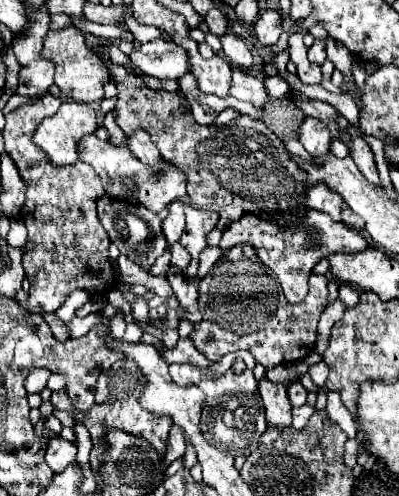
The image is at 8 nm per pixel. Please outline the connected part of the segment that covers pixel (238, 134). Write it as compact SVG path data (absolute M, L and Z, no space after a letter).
M105 60L105 64L111 70L113 82L117 86L117 106L115 106L117 126L127 136L131 136L137 130L149 132L149 136L153 138L153 144L157 146L157 150L161 152L165 162L177 166L187 176L187 194L189 194L193 206L197 206L197 208L231 206L231 204L235 206L235 200L249 200L257 208L257 212L253 212L253 214L261 216L265 222L271 222L279 228L291 228L297 224L307 228L307 224L303 222L303 220L307 220L307 212L309 212L309 208L305 206L307 204L307 178L295 166L295 160L291 158L283 140L273 130L269 130L263 120L255 120L247 114L241 114L239 118L235 118L223 126L201 126L193 118L191 104L189 104L187 96L183 94L183 90L177 90L177 92L149 90L143 86L143 80L131 72L127 72L127 68L123 68L111 60Z

